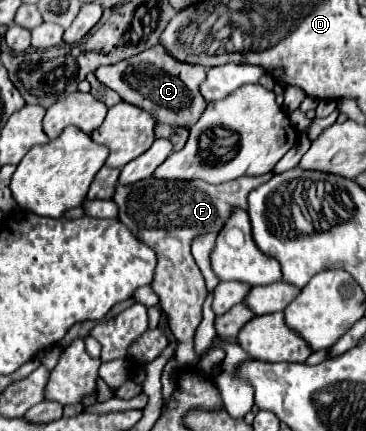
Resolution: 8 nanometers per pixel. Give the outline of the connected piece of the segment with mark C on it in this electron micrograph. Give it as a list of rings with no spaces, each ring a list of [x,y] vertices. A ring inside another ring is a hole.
[[[160,46],[148,48],[142,54],[116,62],[112,66],[100,66],[98,70],[94,70],[94,74],[104,86],[118,92],[124,102],[156,114],[158,122],[168,122],[170,126],[190,128],[198,122],[206,108],[206,102],[198,92],[200,82],[204,82],[206,78],[206,68],[176,62],[174,58],[168,58],[168,54],[160,50]]]

